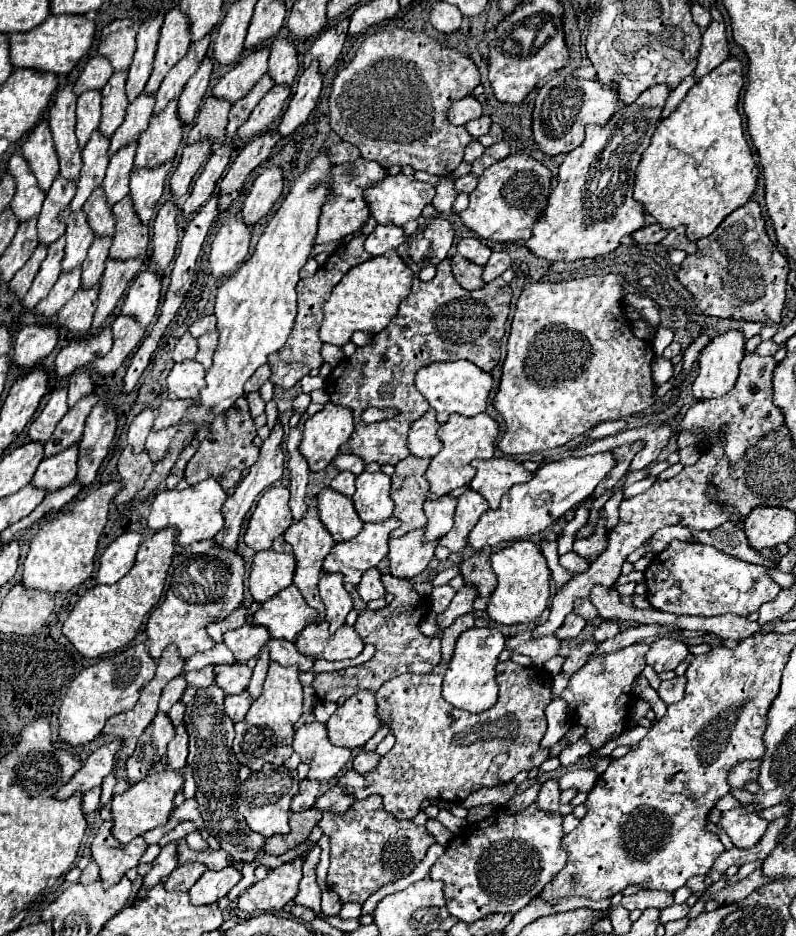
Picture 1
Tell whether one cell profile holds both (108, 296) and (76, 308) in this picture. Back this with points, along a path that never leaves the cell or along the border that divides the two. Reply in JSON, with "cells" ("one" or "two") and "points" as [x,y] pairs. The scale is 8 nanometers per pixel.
{"cells":"two","points":[[90,333],[93,317],[98,307],[100,282]]}

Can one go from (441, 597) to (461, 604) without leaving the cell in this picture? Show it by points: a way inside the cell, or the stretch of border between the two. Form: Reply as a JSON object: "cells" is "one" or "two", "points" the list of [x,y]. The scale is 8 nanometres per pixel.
{"cells":"two","points":[[437,614],[443,613],[443,611],[445,611],[445,609],[449,607],[451,601],[455,598],[456,592]]}

